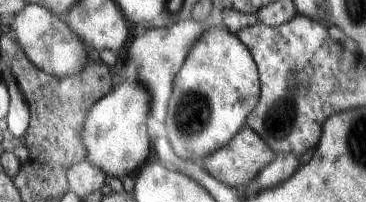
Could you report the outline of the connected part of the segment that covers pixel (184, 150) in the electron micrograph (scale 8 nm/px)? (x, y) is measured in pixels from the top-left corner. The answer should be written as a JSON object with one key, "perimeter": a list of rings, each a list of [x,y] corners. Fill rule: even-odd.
{"perimeter":[[[218,20],[210,22],[206,33],[196,41],[196,46],[187,55],[183,67],[176,75],[174,84],[166,119],[168,141],[176,155],[200,165],[215,151],[223,150],[246,125],[247,115],[256,107],[261,94],[259,73],[251,53],[238,35],[229,32]]]}

